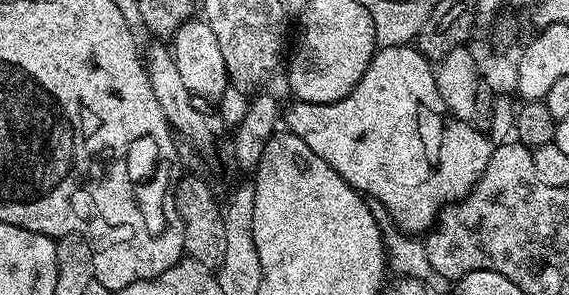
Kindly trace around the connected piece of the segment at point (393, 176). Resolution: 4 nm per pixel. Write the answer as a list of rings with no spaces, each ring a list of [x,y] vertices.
[[[406,44],[379,48],[369,62],[369,66],[365,70],[361,82],[357,82],[355,89],[345,98],[341,98],[337,102],[329,102],[328,104],[304,104],[302,102],[295,102],[292,105],[292,108],[288,112],[286,109],[285,112],[286,131],[297,134],[297,138],[301,138],[305,142],[305,146],[309,146],[309,150],[313,150],[313,154],[317,154],[317,158],[329,162],[329,166],[333,166],[333,170],[337,170],[337,174],[341,178],[345,178],[345,182],[349,182],[364,197],[370,198],[372,201],[380,200],[387,207],[388,214],[396,220],[392,221],[407,234],[426,233],[438,221],[439,211],[444,206],[453,204],[455,201],[461,200],[464,196],[469,195],[473,185],[481,178],[481,174],[487,165],[488,155],[493,147],[492,137],[486,131],[483,131],[484,133],[478,132],[474,128],[476,126],[474,123],[459,120],[456,116],[448,112],[446,106],[441,102],[441,94],[437,90],[435,68],[433,67],[432,61],[428,60],[419,51],[418,47],[408,46]]]

